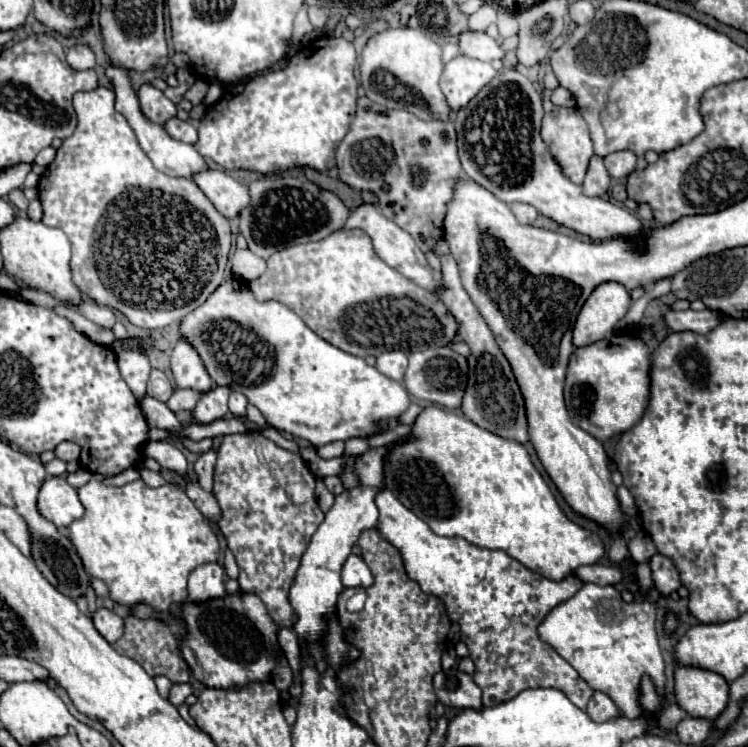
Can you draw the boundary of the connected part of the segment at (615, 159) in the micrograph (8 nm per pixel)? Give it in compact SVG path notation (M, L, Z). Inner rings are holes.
M628 150L612 152L612 154L604 156L604 164L612 178L626 178L636 168L636 154L628 152Z

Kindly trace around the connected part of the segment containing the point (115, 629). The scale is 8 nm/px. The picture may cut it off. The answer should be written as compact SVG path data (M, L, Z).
M100 608L96 610L94 614L94 626L96 630L110 642L114 644L122 634L124 634L124 618L120 618L116 612L112 610L106 610L106 608Z

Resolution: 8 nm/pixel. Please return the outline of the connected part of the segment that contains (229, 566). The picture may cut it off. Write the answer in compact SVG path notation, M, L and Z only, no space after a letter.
M228 547L225 548L224 570L226 575L231 579L237 579L239 576L239 568L232 552Z

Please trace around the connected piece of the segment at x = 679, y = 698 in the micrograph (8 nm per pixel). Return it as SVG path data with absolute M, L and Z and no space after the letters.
M676 666L674 668L674 690L676 702L688 716L704 716L704 720L714 722L728 706L730 686L714 672Z

